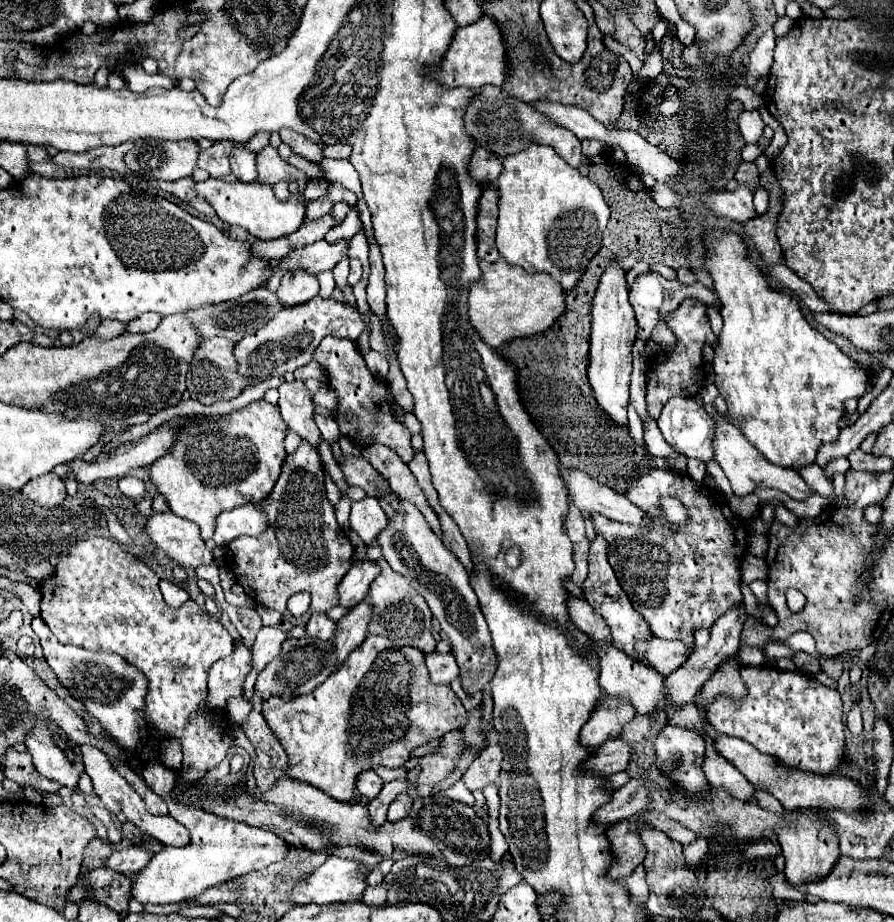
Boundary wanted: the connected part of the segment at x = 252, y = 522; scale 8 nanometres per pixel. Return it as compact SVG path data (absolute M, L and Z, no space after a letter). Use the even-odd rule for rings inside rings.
M245 504L231 512L223 512L217 518L213 540L217 546L229 544L237 536L259 536L267 528L265 512L255 504Z

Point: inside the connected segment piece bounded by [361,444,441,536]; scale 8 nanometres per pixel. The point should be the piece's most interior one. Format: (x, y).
(384, 460)

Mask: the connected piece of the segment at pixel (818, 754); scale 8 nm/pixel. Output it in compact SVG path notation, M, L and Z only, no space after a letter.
M743 666L741 676L749 688L743 700L719 696L707 710L707 718L717 732L741 738L759 752L773 754L781 764L833 774L845 752L845 726L841 720L841 696L837 690L819 684L799 672L763 666Z

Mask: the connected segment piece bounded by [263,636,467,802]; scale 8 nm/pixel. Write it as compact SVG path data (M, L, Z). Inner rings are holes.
M367 636L365 642L311 694L297 696L295 700L265 700L263 718L289 758L285 770L289 778L311 784L335 800L349 802L357 792L355 784L361 772L373 770L375 766L401 768L417 746L441 738L445 732L463 728L467 710L451 686L439 686L429 680L425 654L421 650L385 636Z

